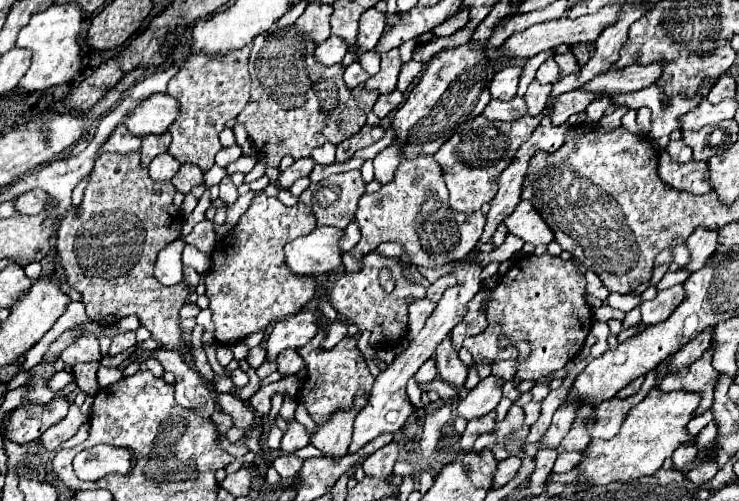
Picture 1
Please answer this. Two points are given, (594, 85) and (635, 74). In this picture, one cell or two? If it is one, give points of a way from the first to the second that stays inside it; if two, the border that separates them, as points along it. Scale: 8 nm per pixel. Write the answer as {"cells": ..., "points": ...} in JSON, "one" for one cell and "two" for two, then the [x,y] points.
{"cells":"one","points":[[615,83]]}

